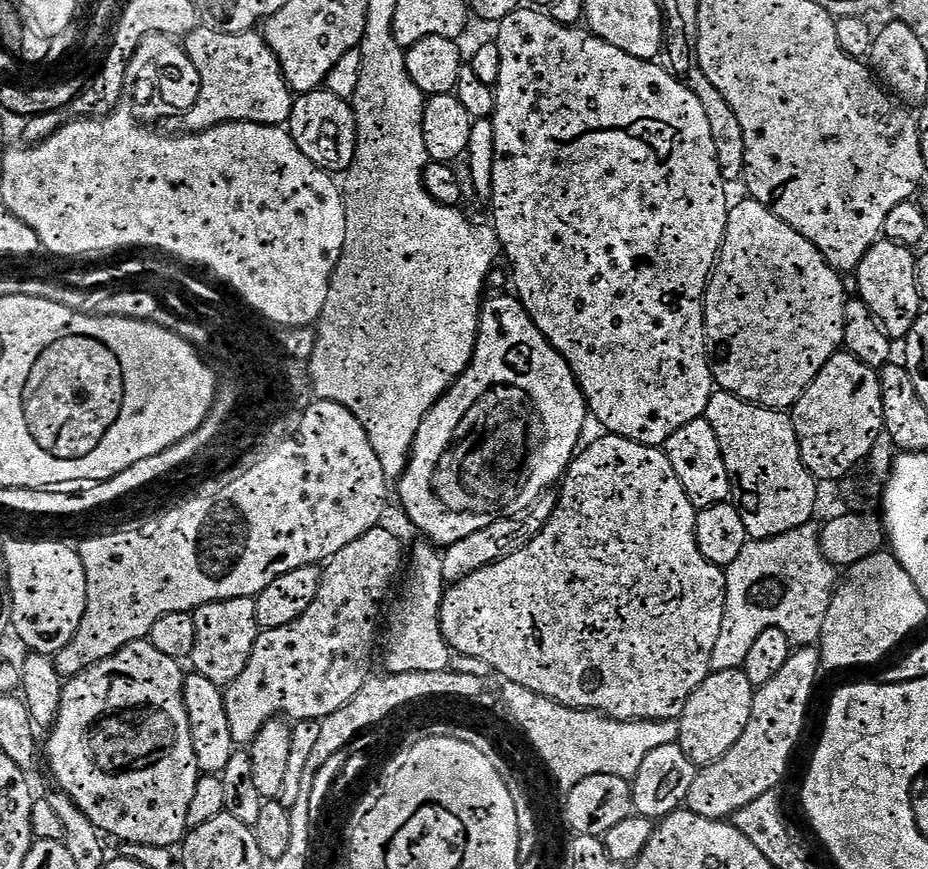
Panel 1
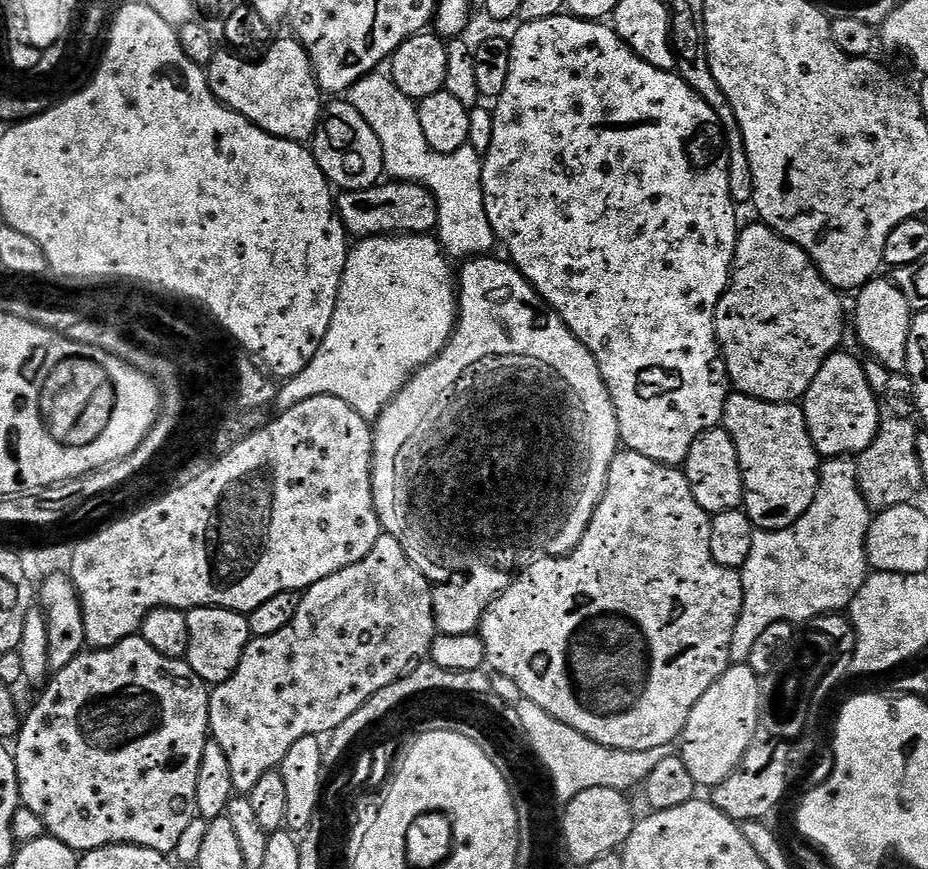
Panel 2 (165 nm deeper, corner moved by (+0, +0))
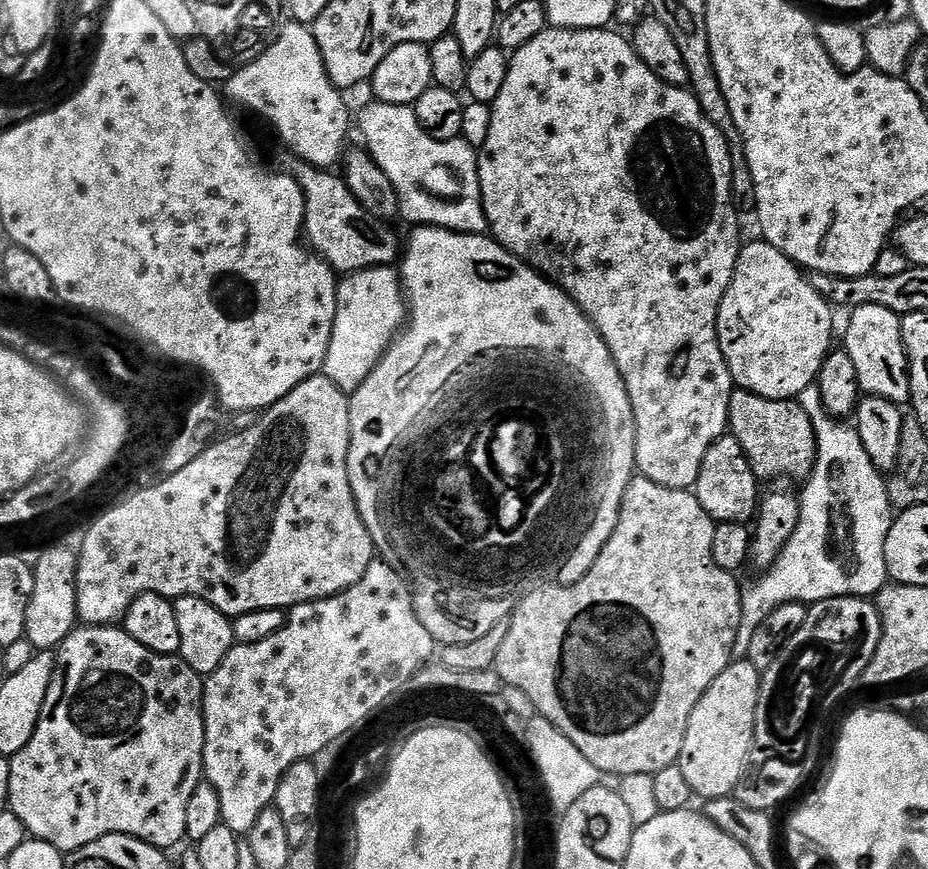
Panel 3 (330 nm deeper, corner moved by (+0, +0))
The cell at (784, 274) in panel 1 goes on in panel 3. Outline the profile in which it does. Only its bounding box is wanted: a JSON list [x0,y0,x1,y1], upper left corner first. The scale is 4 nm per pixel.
[716,238,833,399]

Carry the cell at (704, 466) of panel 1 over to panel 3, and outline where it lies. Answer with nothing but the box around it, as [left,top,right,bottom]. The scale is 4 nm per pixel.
[694,434,762,524]

